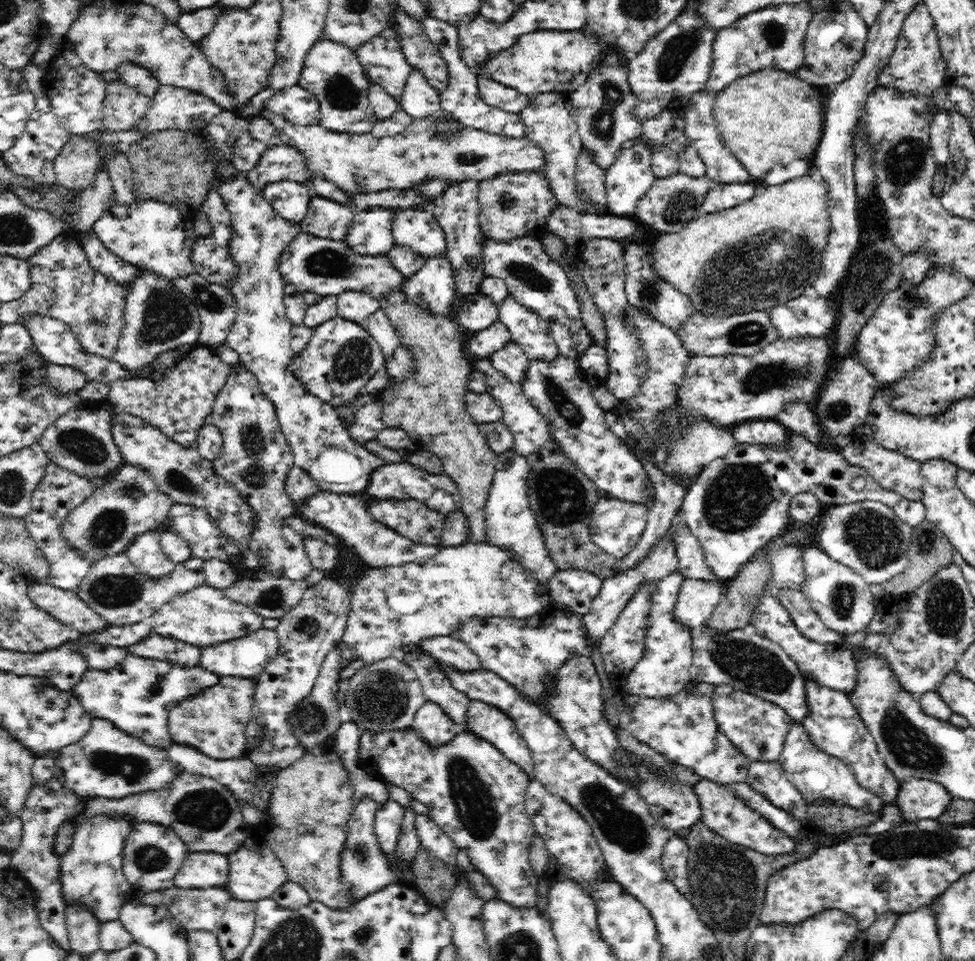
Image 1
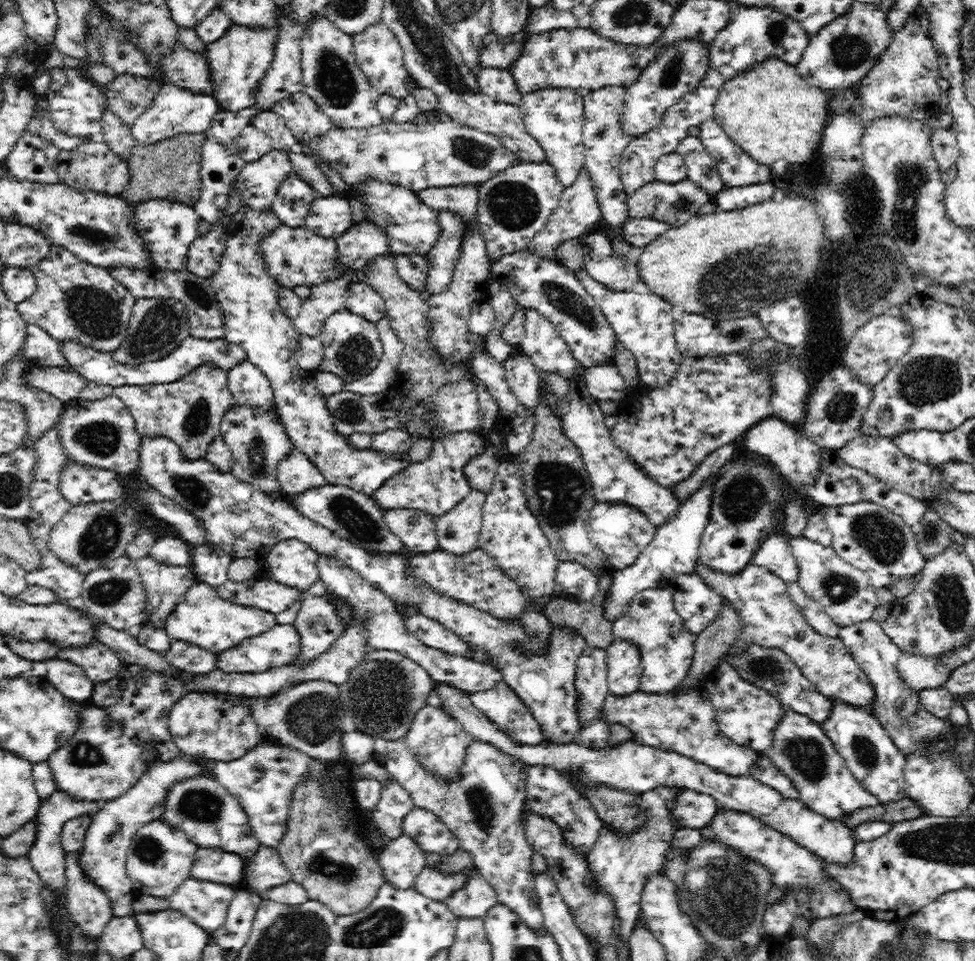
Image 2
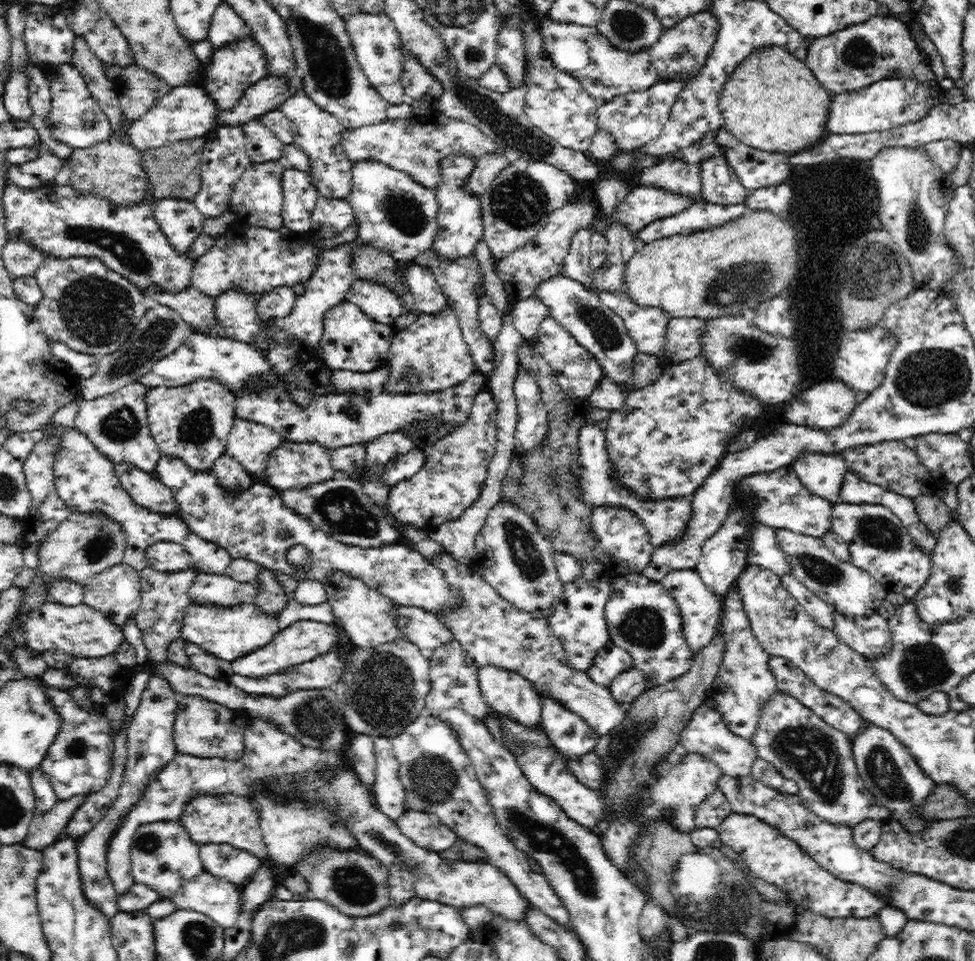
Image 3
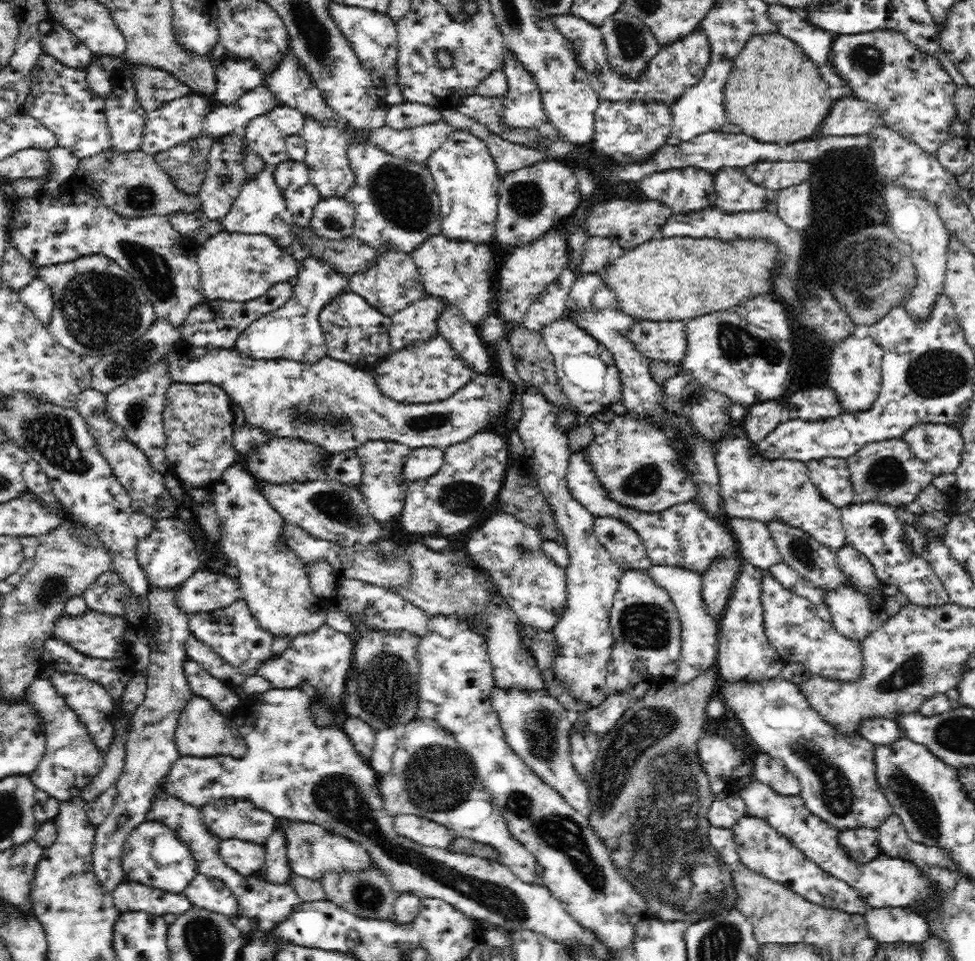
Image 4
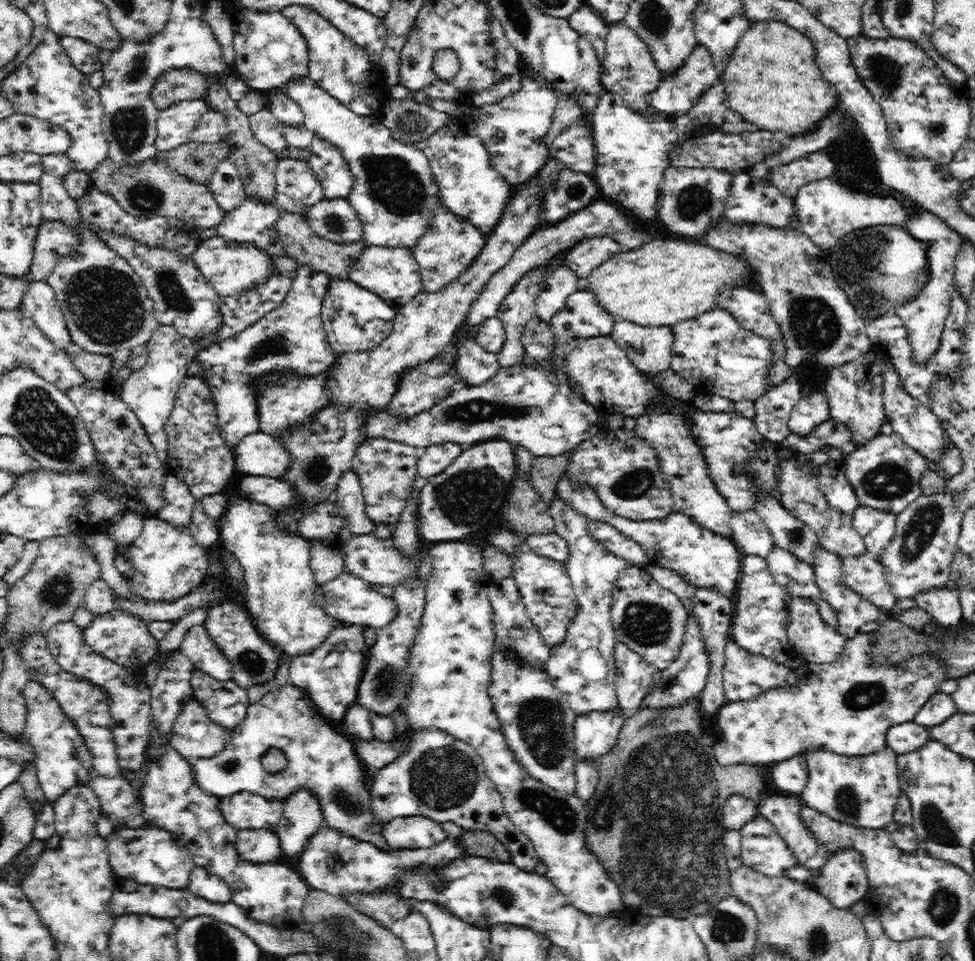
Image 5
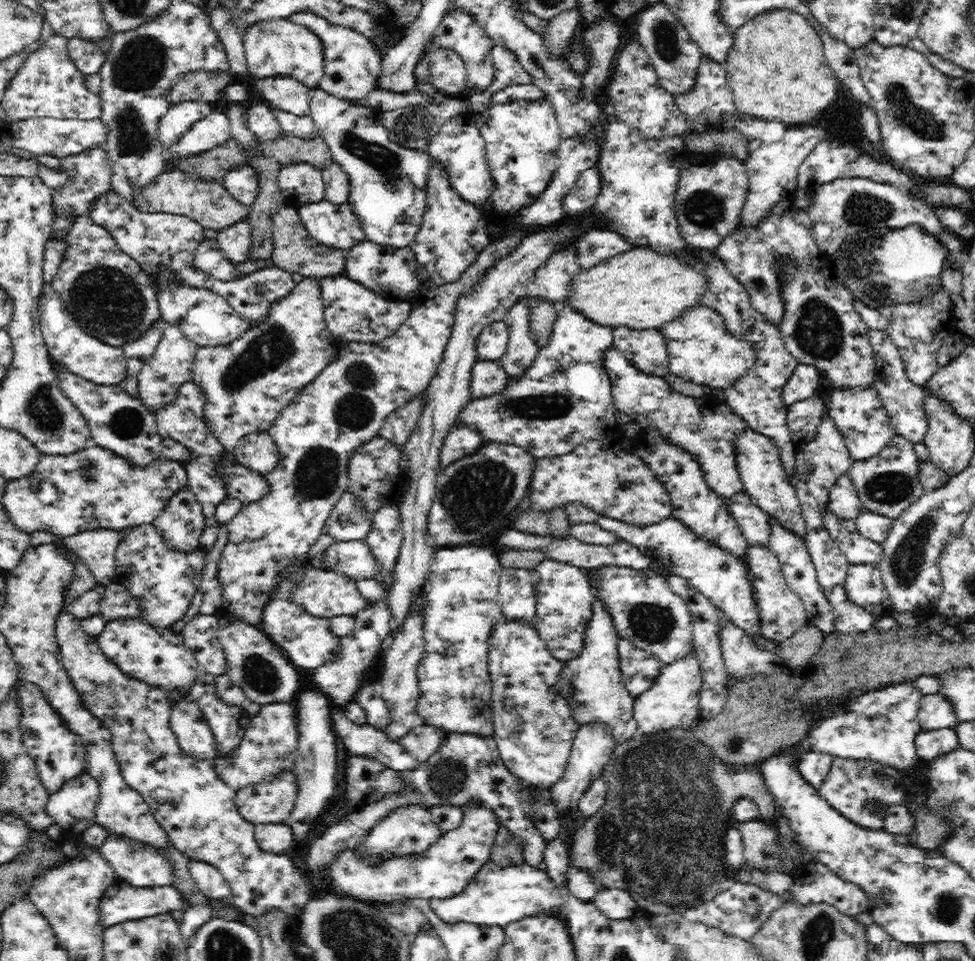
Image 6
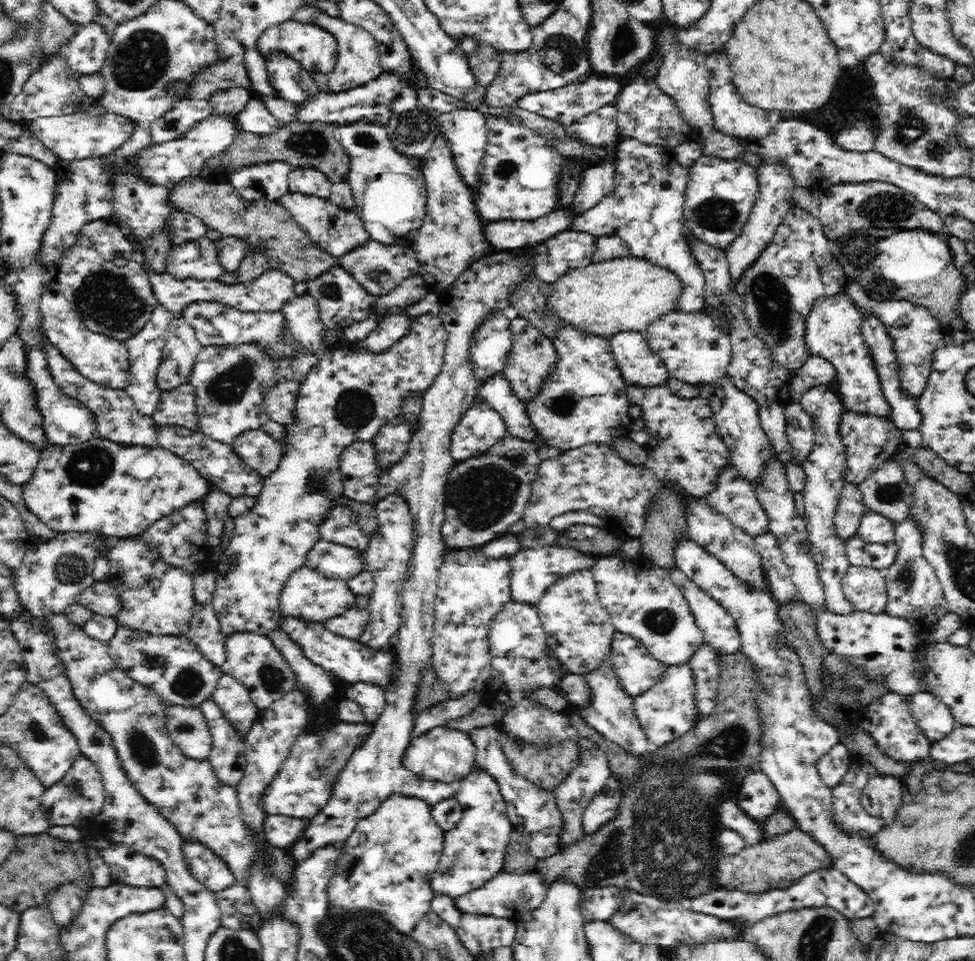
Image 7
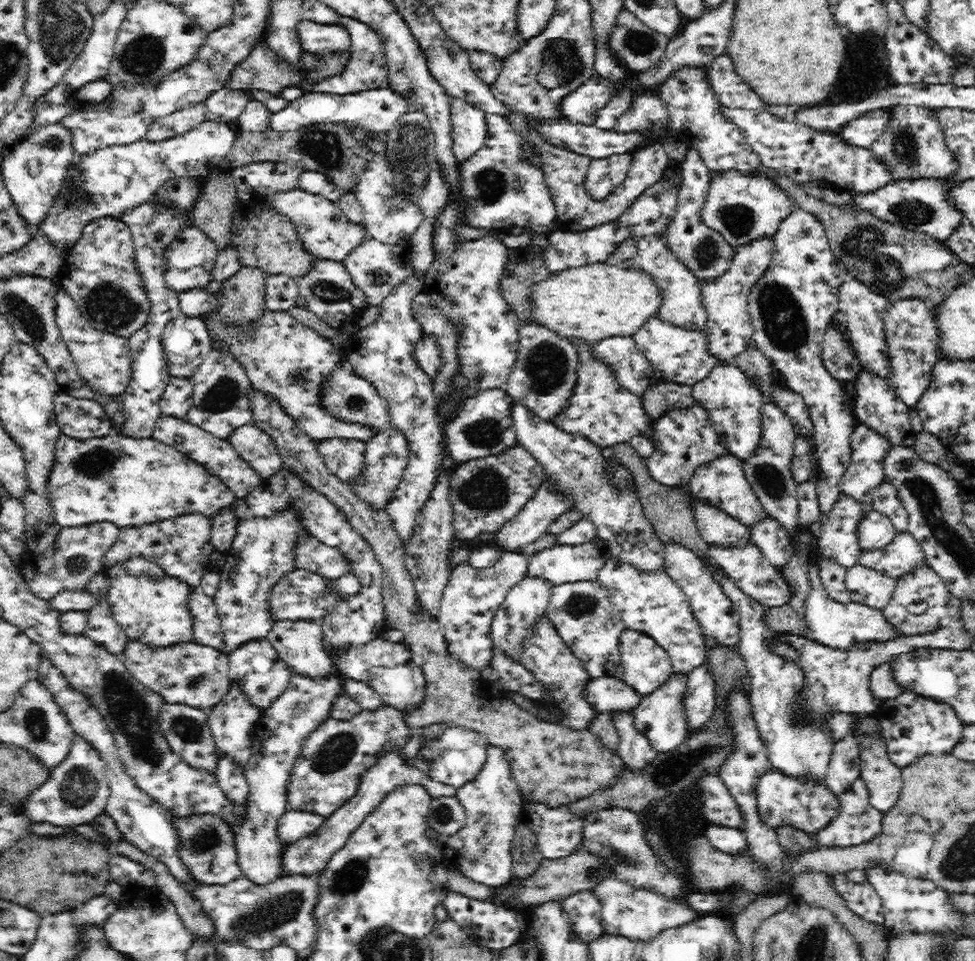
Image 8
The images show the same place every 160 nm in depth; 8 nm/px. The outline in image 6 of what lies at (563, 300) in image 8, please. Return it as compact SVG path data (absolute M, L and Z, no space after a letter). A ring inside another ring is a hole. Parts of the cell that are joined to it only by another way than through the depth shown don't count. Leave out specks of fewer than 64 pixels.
M634 249L607 258L588 270L581 268L567 287L566 302L596 325L612 329L659 329L684 310L698 305L706 288L708 277L701 266L689 268L672 256L650 249Z

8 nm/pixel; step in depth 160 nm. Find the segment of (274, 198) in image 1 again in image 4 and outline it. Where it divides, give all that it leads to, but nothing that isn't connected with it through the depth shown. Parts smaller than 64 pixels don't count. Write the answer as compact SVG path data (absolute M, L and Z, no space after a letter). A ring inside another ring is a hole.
M286 160L272 171L293 221L297 226L309 228L314 209L323 197L310 182L307 165L303 161Z

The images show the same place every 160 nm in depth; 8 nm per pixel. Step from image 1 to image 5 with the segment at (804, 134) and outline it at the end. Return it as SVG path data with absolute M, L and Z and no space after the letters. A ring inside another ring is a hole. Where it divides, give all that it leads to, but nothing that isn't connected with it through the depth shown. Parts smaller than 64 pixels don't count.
M779 20L751 22L751 26L743 32L738 46L730 56L723 70L721 82L725 88L725 102L730 109L742 114L742 118L760 131L771 133L782 130L790 136L810 133L815 124L820 122L830 110L838 106L837 92L826 79L817 65L817 53L813 41L802 34L796 27L789 26Z

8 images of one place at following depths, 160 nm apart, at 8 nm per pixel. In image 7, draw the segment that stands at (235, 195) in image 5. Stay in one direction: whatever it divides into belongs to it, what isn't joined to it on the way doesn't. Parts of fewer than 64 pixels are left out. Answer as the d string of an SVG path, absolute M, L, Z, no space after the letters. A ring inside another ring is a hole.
M284 161L256 163L237 169L229 183L246 200L276 201L289 193L289 172L292 168Z

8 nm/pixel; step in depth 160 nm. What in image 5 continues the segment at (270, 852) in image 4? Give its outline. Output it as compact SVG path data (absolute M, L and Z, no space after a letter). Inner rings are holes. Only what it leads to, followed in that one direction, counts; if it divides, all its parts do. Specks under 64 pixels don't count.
M307 788L292 792L284 800L285 807L274 831L281 840L282 854L279 859L286 863L291 857L303 852L310 836L325 827L318 799Z

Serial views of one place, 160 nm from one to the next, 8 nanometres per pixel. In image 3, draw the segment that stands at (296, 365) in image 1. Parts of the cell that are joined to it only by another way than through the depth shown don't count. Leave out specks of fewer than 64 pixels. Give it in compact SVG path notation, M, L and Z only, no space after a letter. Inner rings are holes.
M348 301L330 307L323 317L323 335L320 346L322 361L326 366L330 366L334 371L350 370L371 373L387 363L387 355L395 335L390 325L384 325L370 318L357 303Z

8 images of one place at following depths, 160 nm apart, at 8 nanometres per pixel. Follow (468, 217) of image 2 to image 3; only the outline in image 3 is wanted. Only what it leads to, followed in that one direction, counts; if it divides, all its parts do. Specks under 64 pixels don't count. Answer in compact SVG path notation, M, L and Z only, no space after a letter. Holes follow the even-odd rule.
M503 152L481 157L477 160L476 169L473 170L466 187L468 187L470 191L481 195L491 185L491 182L496 176L510 163L511 160L507 157L507 154L503 154Z

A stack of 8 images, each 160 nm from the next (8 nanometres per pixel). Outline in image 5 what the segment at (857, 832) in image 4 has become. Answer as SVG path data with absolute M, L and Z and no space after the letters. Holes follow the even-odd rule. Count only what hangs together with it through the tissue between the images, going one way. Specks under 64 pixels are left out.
M843 851L829 858L820 869L814 889L835 908L849 910L852 904L862 900L871 889L862 859L854 851Z

